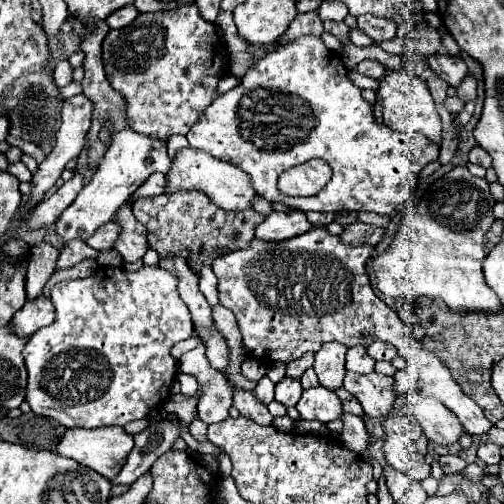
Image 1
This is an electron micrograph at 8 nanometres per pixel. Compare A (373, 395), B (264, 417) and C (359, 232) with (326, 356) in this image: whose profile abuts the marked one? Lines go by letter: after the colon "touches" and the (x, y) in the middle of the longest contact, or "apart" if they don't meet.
A: touches (343, 378)
B: apart
C: apart

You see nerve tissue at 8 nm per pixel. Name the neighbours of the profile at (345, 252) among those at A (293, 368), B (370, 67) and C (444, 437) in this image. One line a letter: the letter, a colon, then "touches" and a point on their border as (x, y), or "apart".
A: touches (301, 356)
B: apart
C: touches (441, 403)

